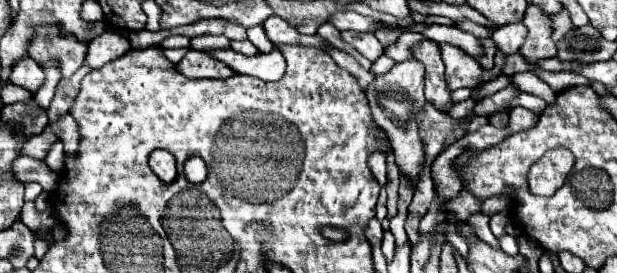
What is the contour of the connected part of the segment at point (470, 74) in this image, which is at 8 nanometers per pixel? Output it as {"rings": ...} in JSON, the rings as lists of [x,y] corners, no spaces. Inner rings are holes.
{"rings":[[[448,43],[442,44],[441,57],[446,65],[446,83],[452,91],[460,89],[460,87],[476,87],[482,81],[490,81],[490,79],[498,77],[504,69],[504,63],[506,63],[506,55],[496,51],[494,67],[490,71],[484,71],[460,47],[454,47]]]}

